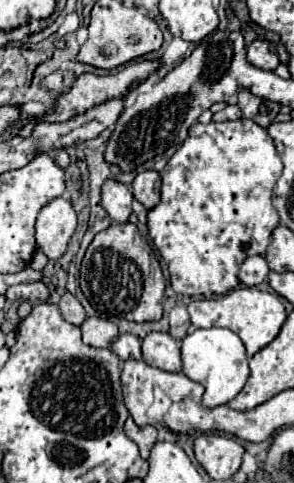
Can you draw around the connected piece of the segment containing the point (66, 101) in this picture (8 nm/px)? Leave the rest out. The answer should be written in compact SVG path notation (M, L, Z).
M143 60L143 62L137 62L137 64L129 64L125 66L123 70L119 70L117 74L107 74L107 76L97 76L97 74L81 74L73 88L69 92L63 92L61 96L57 96L55 100L55 112L45 116L43 120L69 120L77 114L85 114L89 108L93 106L99 106L107 100L113 100L113 98L123 98L131 88L135 88L137 84L141 84L143 80L147 80L147 76L157 70L161 66L161 60Z

